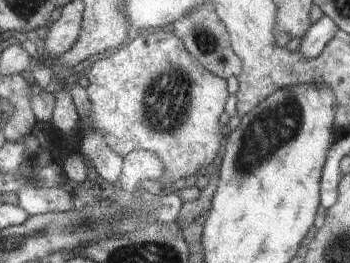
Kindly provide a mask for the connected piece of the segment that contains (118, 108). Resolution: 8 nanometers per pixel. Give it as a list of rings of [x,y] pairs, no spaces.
[[[148,29],[147,31],[139,32],[130,37],[130,39],[115,51],[109,53],[110,56],[101,55],[101,58],[92,63],[87,68],[86,76],[89,79],[89,86],[86,88],[87,98],[91,104],[91,114],[89,114],[89,122],[91,126],[103,136],[105,143],[112,148],[118,156],[128,158],[133,151],[145,150],[156,153],[164,165],[164,174],[168,182],[175,180],[175,185],[181,184],[184,179],[190,175],[199,175],[206,169],[210,169],[213,160],[216,158],[217,148],[219,148],[220,140],[223,139],[223,132],[225,132],[220,124],[220,116],[225,111],[226,101],[229,97],[228,86],[225,79],[218,78],[208,72],[197,62],[197,60],[185,50],[183,42],[175,36],[173,32],[160,29]]]

